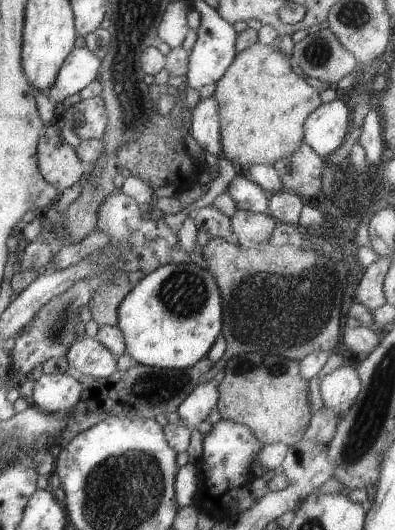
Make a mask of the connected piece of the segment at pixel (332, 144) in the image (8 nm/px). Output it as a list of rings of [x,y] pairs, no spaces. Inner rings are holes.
[[[331,100],[315,108],[304,121],[303,143],[319,157],[332,154],[343,142],[349,126],[349,112],[341,100]]]

